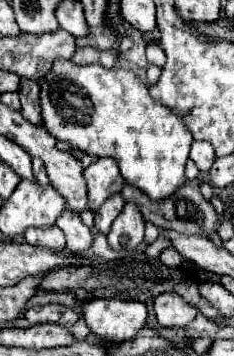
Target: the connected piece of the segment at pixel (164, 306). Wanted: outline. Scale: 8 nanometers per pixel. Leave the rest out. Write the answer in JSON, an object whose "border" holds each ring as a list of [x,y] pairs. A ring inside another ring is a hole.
{"border":[[[163,292],[155,296],[153,310],[159,326],[165,326],[165,328],[185,328],[189,322],[193,322],[197,314],[197,308],[185,302],[175,292]]]}

